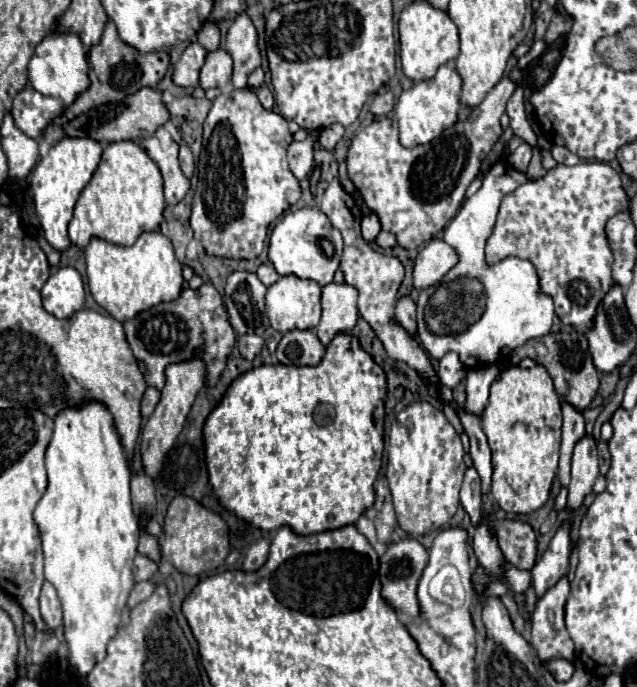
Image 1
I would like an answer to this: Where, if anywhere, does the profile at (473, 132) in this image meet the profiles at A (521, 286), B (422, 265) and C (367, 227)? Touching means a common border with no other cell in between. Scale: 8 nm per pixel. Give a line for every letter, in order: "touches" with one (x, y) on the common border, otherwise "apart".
A: touches (453, 217)
B: touches (428, 242)
C: touches (378, 219)

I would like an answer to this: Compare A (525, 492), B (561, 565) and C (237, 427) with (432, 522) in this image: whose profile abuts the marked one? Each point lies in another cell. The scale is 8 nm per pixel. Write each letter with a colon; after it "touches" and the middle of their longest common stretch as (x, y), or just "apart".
A: apart
B: apart
C: touches (386, 446)

